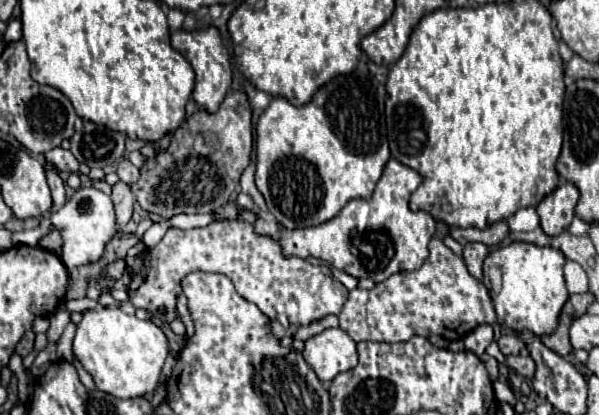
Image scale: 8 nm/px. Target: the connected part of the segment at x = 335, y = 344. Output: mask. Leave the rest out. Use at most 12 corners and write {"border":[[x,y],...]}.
{"border":[[344,329],[306,339],[302,355],[324,383],[358,365]]}

